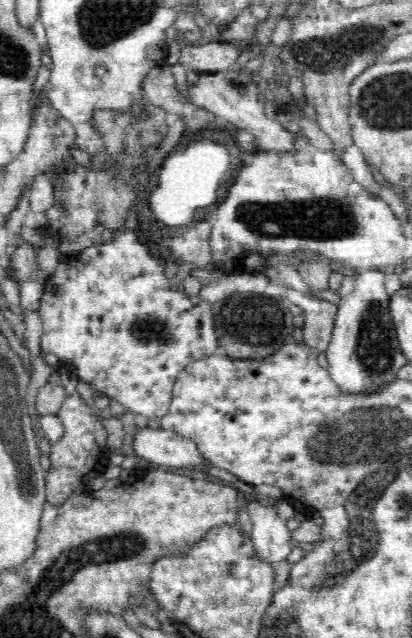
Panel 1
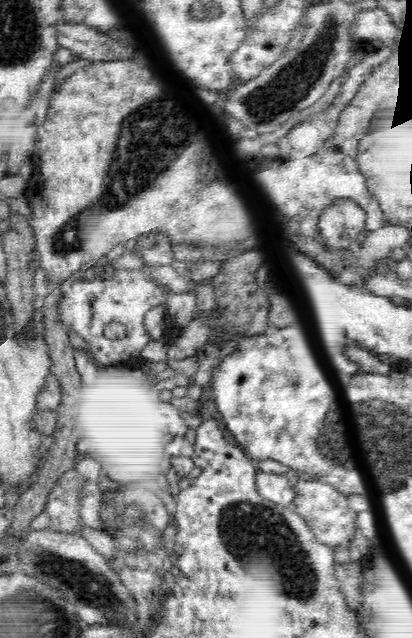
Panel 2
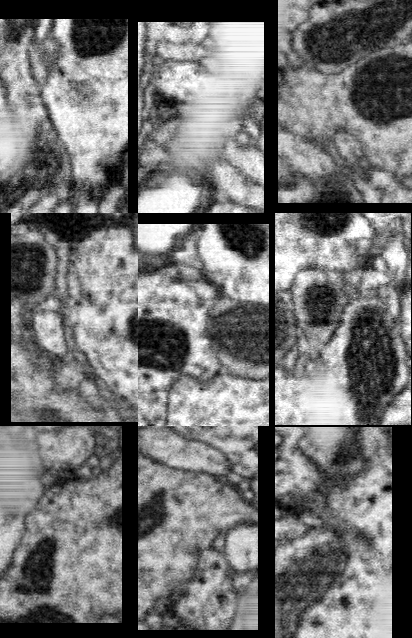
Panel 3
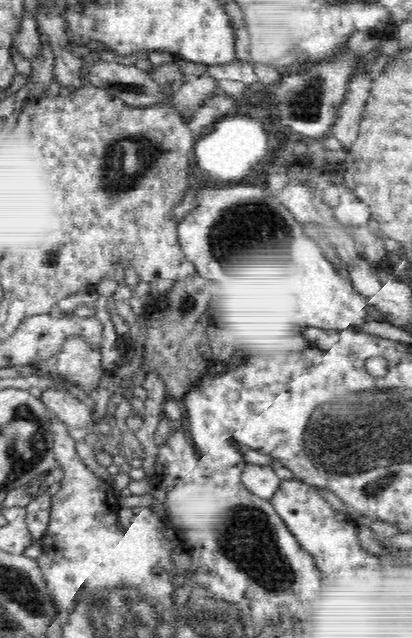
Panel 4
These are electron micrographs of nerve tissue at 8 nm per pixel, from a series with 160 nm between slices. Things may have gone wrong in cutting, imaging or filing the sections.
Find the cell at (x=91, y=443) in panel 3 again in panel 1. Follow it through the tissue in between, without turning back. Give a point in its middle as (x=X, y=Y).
(x=81, y=456)

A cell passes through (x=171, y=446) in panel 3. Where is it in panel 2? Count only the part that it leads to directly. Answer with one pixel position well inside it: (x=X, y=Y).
(x=164, y=417)

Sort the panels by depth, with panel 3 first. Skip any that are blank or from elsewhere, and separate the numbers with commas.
3, 1, 2, 4

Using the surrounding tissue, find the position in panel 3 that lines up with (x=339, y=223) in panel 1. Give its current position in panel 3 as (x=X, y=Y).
(x=337, y=222)

